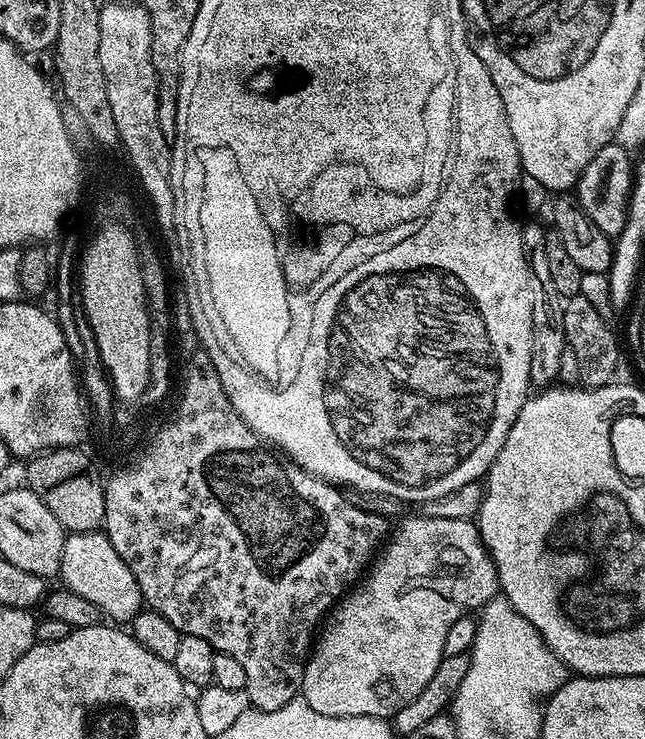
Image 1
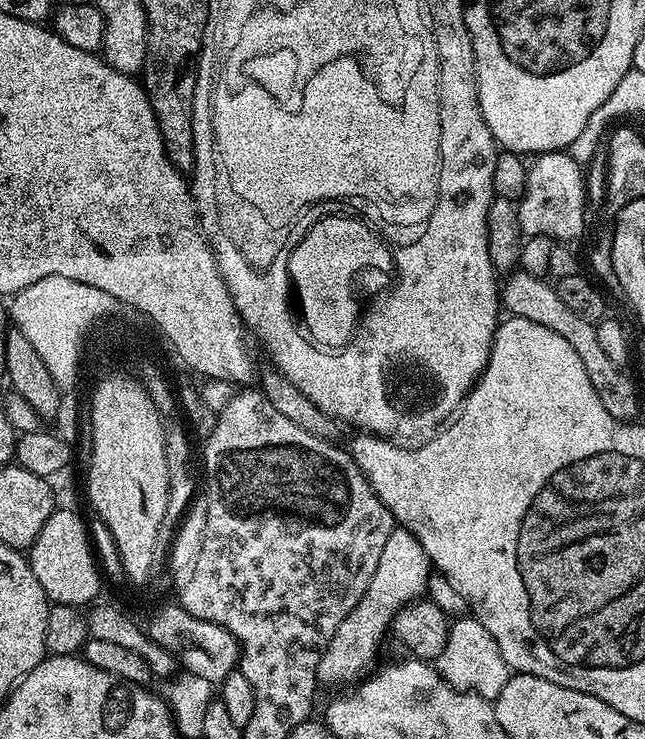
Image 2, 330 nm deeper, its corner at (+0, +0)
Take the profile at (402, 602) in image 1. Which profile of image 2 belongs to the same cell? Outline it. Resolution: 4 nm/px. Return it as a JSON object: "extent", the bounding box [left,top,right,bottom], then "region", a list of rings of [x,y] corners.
{"extent":[317,527,429,685],"region":[[[393,527],[390,539],[382,550],[382,558],[378,558],[378,570],[374,570],[374,578],[370,578],[370,586],[366,586],[366,594],[362,594],[358,606],[342,618],[338,630],[334,630],[334,638],[330,638],[318,662],[317,681],[321,685],[351,685],[359,681],[377,663],[376,655],[380,652],[384,631],[386,634],[391,629],[398,610],[427,593],[429,575],[428,555],[426,550],[422,550],[418,538],[404,528]]]}

